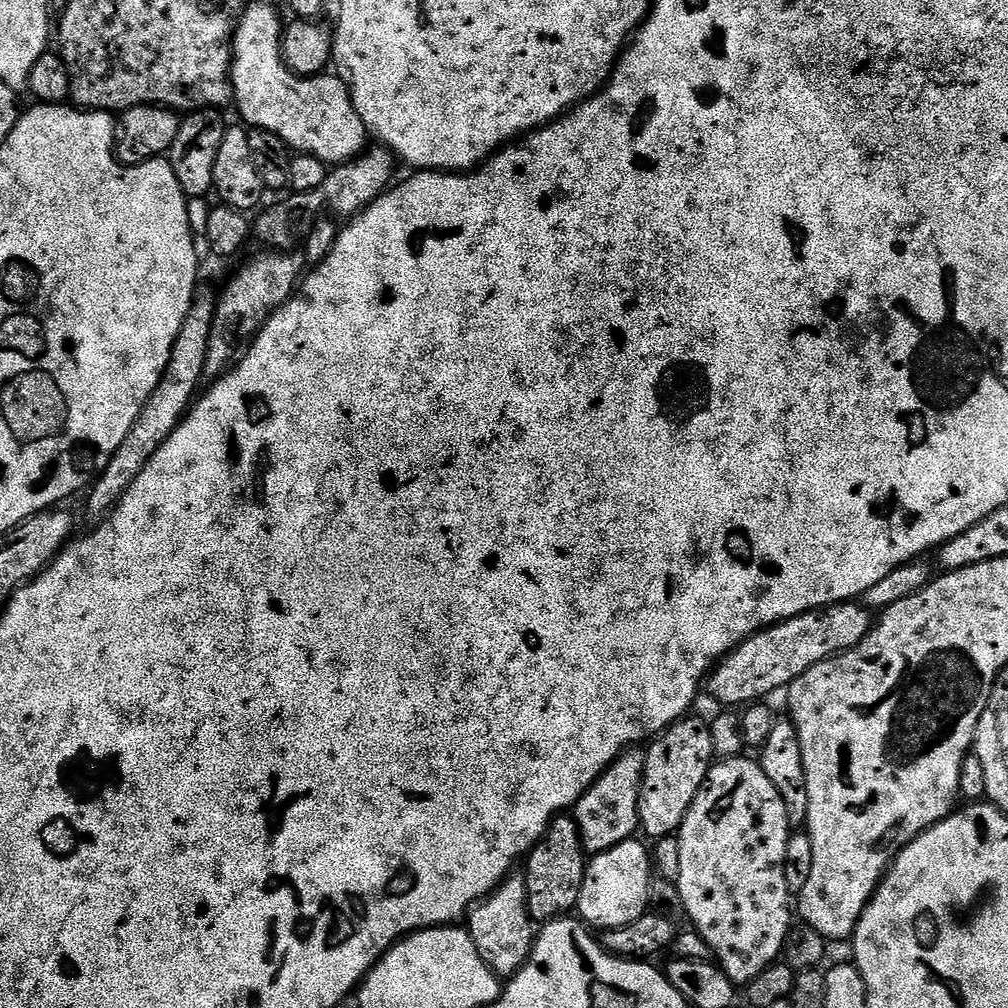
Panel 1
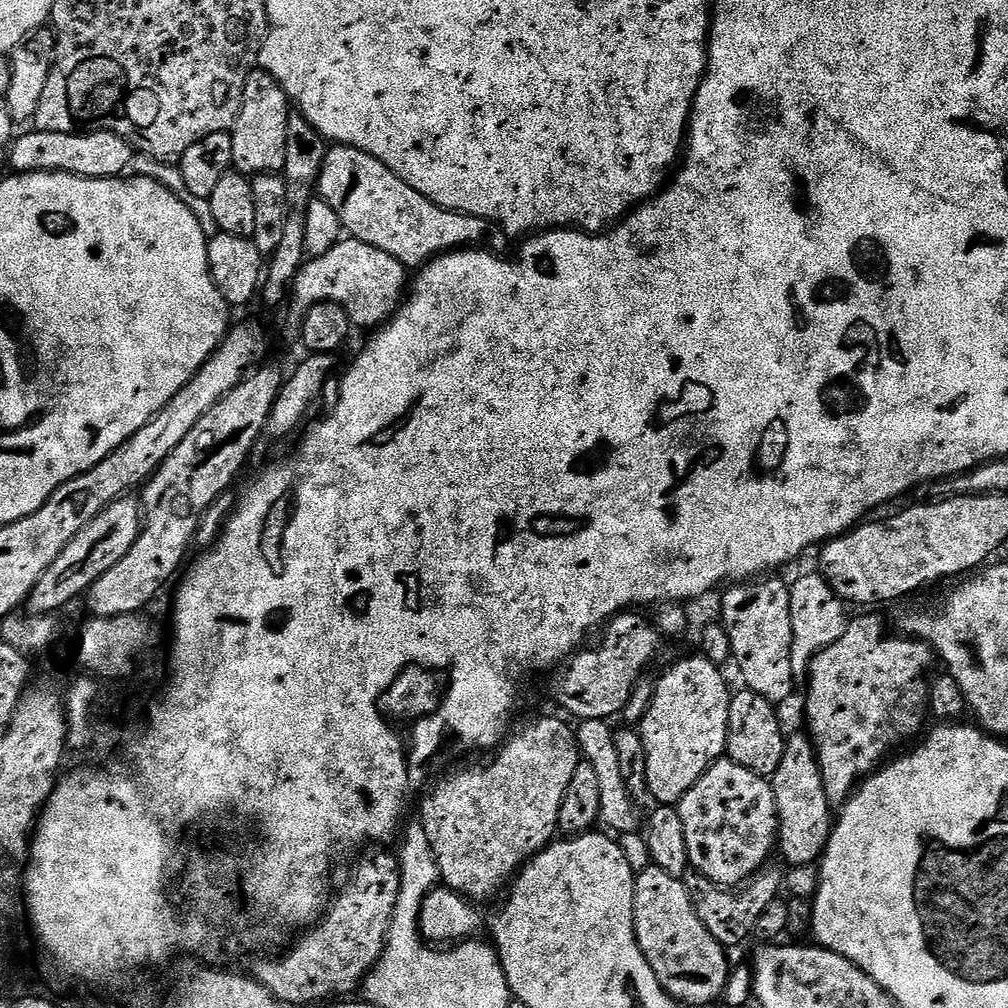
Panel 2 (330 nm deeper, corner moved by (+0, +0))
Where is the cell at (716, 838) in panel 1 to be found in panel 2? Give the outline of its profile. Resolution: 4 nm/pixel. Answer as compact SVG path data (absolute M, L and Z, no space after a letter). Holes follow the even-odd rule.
M721 758L715 764L711 764L704 777L683 796L678 807L682 826L686 826L689 865L716 884L740 886L751 881L752 877L767 865L764 863L767 862L768 855L771 852L773 855L777 847L776 803L771 783L765 777L738 766L733 760Z

